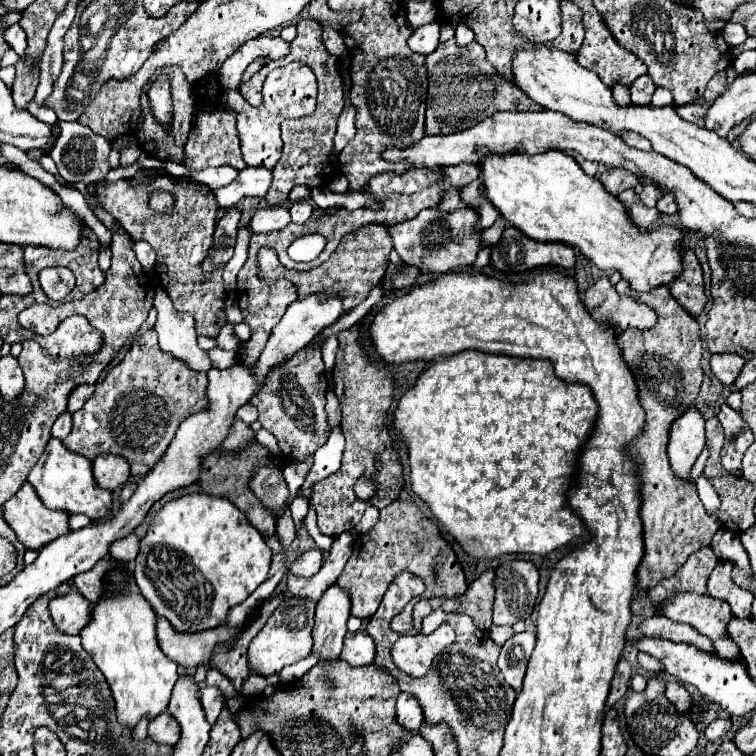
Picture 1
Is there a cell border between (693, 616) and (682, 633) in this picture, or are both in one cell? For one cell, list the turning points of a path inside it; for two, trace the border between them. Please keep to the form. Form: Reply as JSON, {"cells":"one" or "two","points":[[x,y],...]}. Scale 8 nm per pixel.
{"cells":"two","points":[[658,612],[659,615],[667,616],[670,620],[691,626],[695,631],[709,638],[715,650],[714,654]]}

